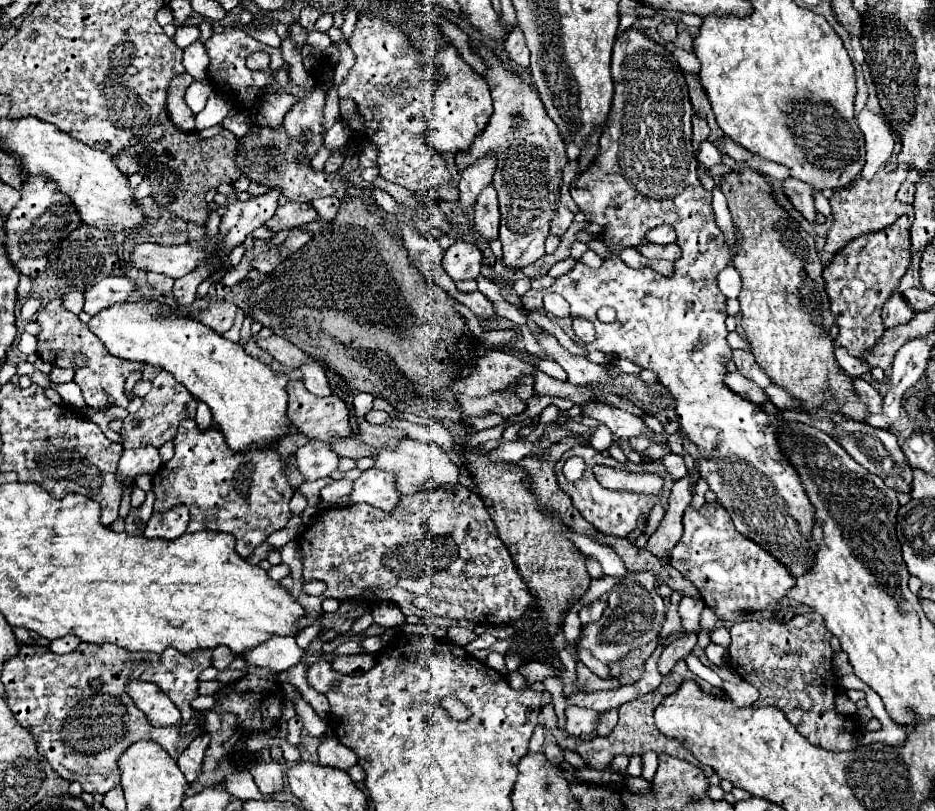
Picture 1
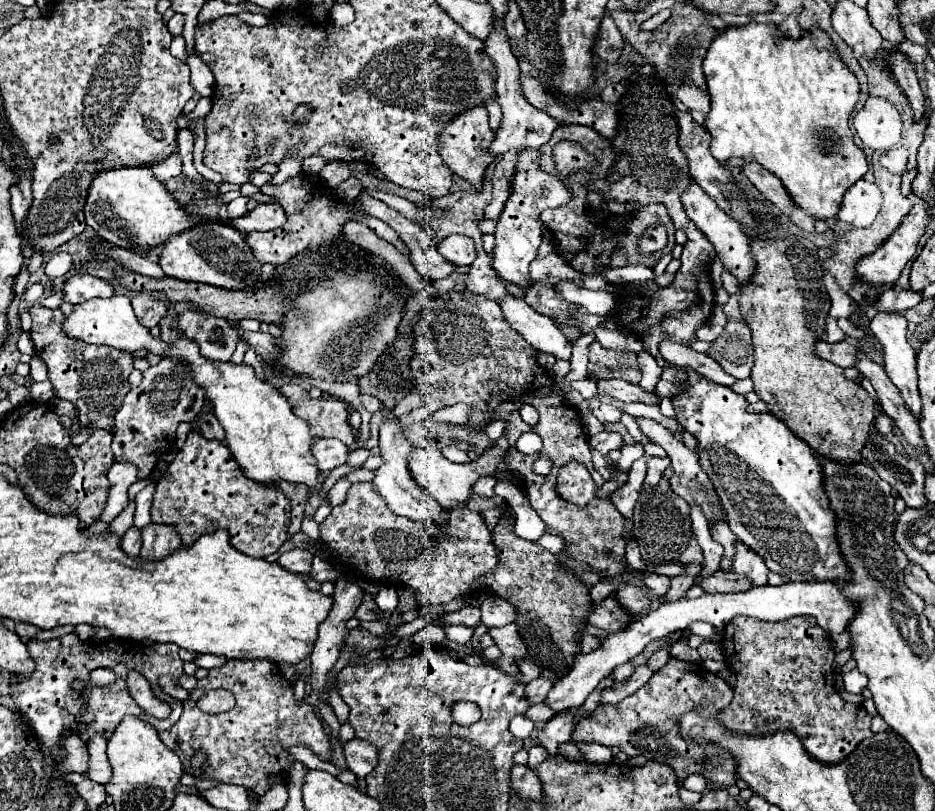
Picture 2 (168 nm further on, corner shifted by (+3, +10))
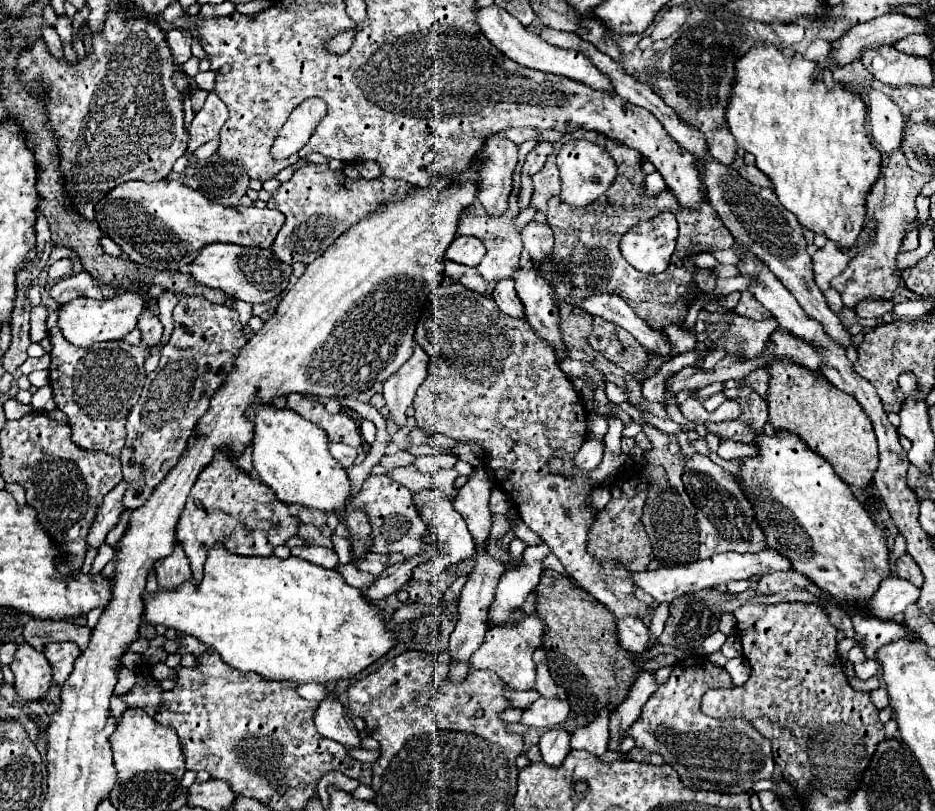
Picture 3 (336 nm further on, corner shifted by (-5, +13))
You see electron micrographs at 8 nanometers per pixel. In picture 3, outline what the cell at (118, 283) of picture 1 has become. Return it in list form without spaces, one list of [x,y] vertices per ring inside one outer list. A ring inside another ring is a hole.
[[[80,272],[80,274],[74,274],[70,278],[56,282],[50,290],[50,296],[56,298],[60,304],[66,304],[78,296],[88,296],[94,300],[104,298],[102,288],[96,284],[96,280],[88,272]]]

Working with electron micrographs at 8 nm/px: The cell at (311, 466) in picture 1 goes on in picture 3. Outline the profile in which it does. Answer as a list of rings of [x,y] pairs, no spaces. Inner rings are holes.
[[[330,442],[330,452],[334,454],[334,458],[344,466],[344,468],[350,468],[358,456],[358,450],[348,446],[348,444],[342,444],[342,442]]]

